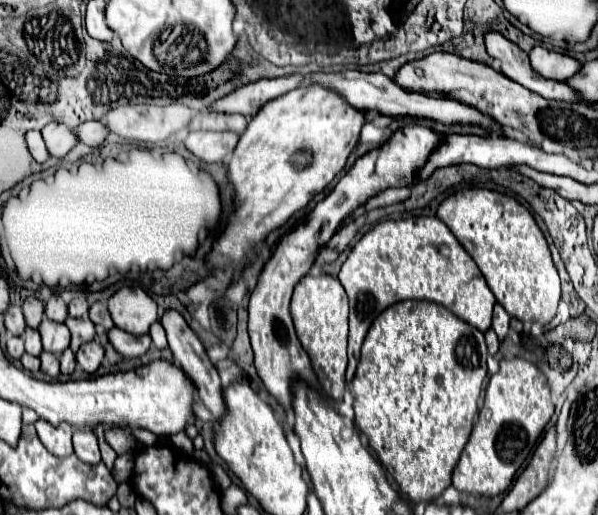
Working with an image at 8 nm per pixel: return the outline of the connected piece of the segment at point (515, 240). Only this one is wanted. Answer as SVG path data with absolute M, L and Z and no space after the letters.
M461 189L461 191L449 195L439 205L437 217L451 229L451 233L459 239L459 243L465 247L465 251L473 257L473 261L485 275L489 289L493 291L497 301L507 309L507 313L511 317L517 317L519 321L541 323L541 325L547 325L555 317L557 303L561 299L559 273L553 265L547 239L545 239L543 231L537 227L531 211L525 205L521 205L515 197L503 195L499 191Z

